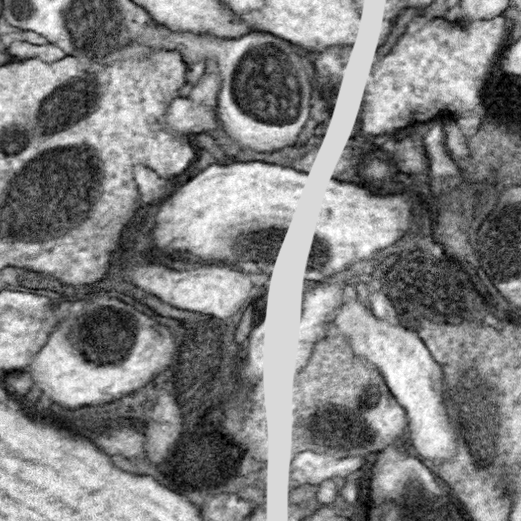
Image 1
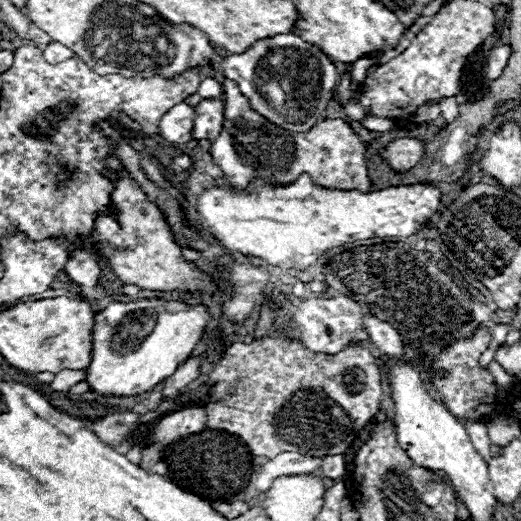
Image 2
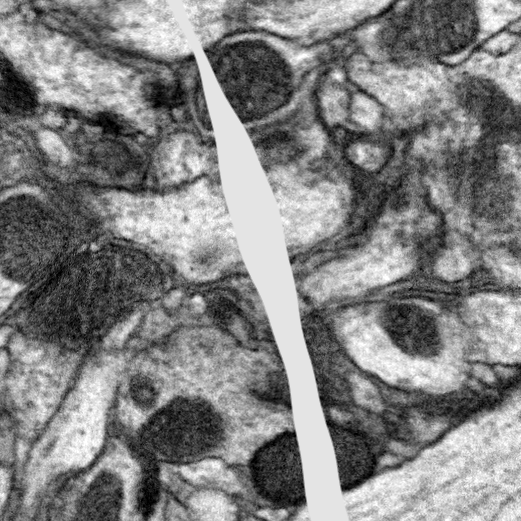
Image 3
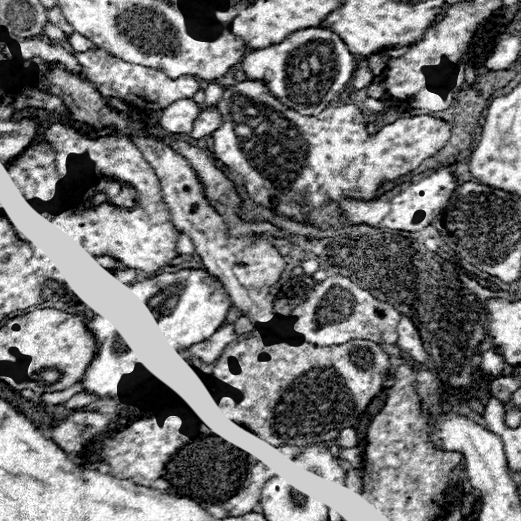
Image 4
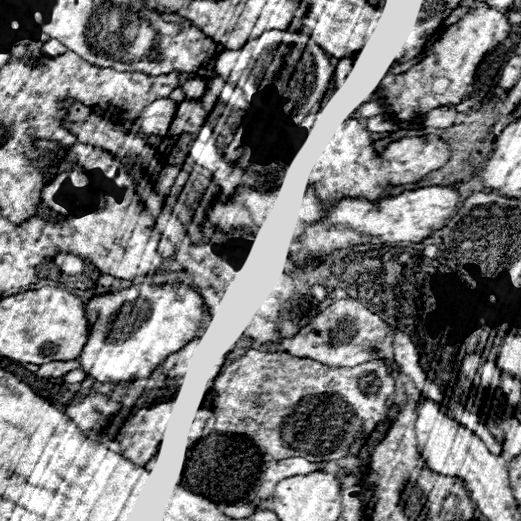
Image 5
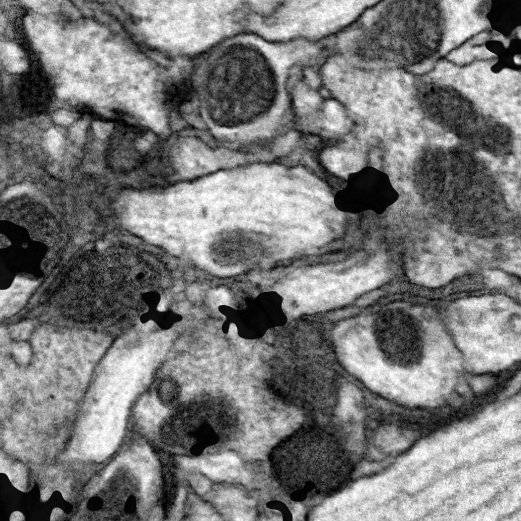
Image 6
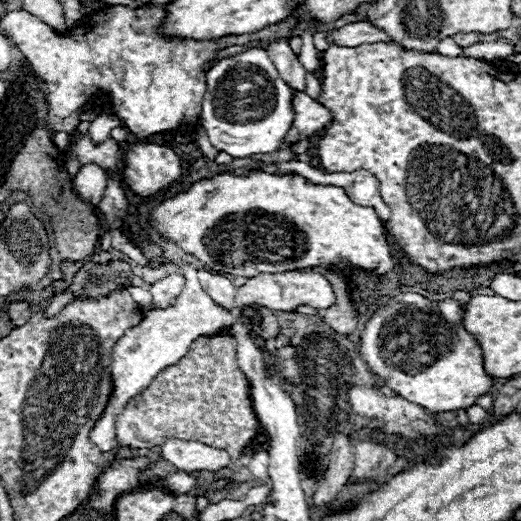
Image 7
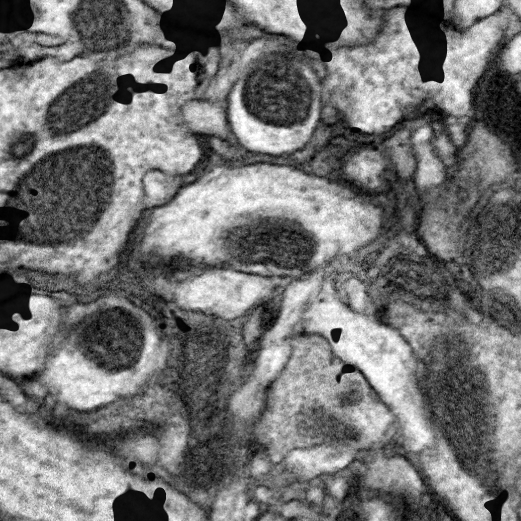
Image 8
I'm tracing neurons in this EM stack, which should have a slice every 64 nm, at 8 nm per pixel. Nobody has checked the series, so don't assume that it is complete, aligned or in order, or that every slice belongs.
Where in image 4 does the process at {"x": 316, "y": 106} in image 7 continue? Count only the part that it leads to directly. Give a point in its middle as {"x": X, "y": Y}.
{"x": 179, "y": 118}

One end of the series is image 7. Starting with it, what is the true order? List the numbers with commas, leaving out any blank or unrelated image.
7, 8, 1, 6, 3, 2, 5, 4

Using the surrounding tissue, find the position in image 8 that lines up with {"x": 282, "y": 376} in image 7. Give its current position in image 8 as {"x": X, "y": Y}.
{"x": 238, "y": 376}

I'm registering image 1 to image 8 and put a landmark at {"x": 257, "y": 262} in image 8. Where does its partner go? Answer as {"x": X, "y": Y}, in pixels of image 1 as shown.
{"x": 249, "y": 261}

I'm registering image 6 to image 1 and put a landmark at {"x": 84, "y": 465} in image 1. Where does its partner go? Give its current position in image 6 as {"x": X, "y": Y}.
{"x": 420, "y": 468}

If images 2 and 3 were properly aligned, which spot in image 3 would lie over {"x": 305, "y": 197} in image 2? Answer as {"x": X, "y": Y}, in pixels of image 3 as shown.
{"x": 196, "y": 203}

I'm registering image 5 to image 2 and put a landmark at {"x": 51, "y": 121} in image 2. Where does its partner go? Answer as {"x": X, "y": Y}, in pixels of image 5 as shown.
{"x": 38, "y": 114}

